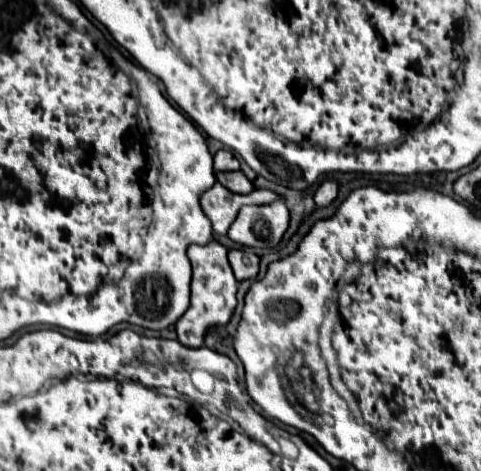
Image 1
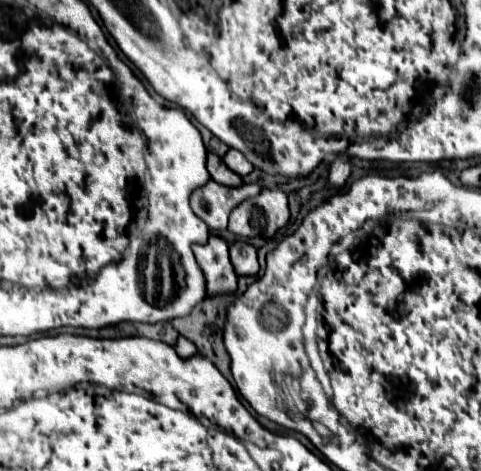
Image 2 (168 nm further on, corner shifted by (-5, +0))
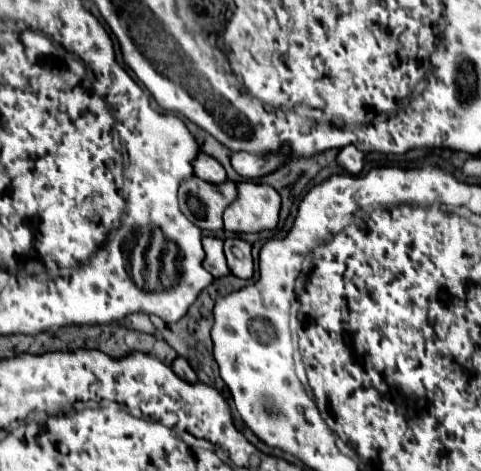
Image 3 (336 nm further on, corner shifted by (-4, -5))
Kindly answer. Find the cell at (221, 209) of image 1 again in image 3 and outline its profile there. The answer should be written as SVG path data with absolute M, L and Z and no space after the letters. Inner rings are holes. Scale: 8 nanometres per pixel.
M193 175L183 179L179 185L179 209L191 223L201 225L199 229L219 231L223 229L221 215L235 195L233 181L213 185Z

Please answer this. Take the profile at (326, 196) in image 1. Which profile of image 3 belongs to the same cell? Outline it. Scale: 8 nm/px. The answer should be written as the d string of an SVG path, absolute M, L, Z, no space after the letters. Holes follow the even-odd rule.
M347 145L347 147L341 149L337 161L339 161L339 165L345 171L349 171L349 173L355 175L355 173L359 173L363 169L363 157L365 157L365 153L359 151L355 145Z

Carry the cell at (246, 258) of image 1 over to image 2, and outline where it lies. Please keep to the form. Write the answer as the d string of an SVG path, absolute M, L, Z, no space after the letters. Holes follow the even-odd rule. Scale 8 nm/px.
M242 240L234 242L230 246L230 260L232 260L236 274L240 274L240 276L254 276L260 270L258 258L256 258L256 248L248 242L242 242Z

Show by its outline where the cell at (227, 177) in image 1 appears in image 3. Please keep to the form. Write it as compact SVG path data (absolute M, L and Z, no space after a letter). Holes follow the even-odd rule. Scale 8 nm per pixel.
M203 151L197 153L197 157L195 157L195 161L191 165L193 165L193 173L199 179L207 181L207 183L223 183L223 181L227 181L227 173L221 167L221 163L217 159L213 159L211 155L203 153Z

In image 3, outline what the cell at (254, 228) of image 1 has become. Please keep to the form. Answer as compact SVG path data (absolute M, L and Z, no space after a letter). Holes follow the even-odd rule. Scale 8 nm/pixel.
M241 181L237 185L235 201L225 209L225 231L231 233L257 233L275 229L281 209L279 193L265 183Z

